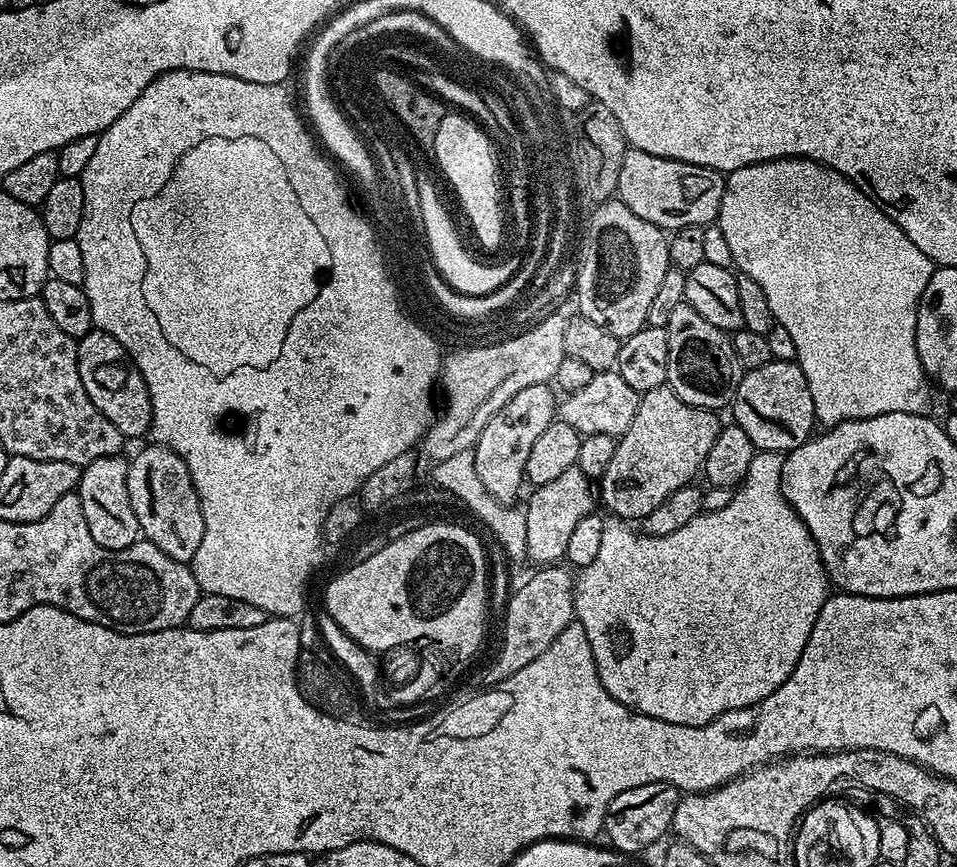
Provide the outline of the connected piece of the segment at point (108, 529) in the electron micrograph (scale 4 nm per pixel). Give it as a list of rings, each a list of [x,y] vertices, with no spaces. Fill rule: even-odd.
[[[123,455],[98,458],[94,462],[83,465],[78,485],[78,495],[82,502],[82,514],[86,514],[86,526],[90,526],[90,534],[98,546],[111,552],[122,550],[126,546],[135,544],[141,539],[140,523],[130,506],[130,494],[126,490],[126,474],[128,473],[128,460]]]

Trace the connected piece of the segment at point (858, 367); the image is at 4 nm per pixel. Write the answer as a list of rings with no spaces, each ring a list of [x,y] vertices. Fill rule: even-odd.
[[[787,156],[781,160],[742,166],[742,170],[727,173],[718,226],[722,234],[726,234],[733,265],[743,275],[754,278],[758,286],[762,286],[762,294],[766,294],[766,302],[770,302],[770,310],[776,323],[790,333],[796,351],[795,363],[799,364],[802,374],[806,374],[806,386],[810,386],[808,396],[814,398],[814,414],[821,425],[835,426],[847,420],[865,420],[882,414],[933,415],[936,404],[932,401],[931,390],[928,389],[930,380],[924,374],[921,355],[916,349],[916,319],[920,317],[918,306],[926,290],[926,282],[930,282],[934,271],[932,259],[922,254],[922,250],[918,250],[918,246],[914,246],[914,242],[910,242],[910,238],[902,234],[900,227],[870,197],[862,194],[862,190],[858,190],[854,182],[825,164],[804,160],[801,156]]]

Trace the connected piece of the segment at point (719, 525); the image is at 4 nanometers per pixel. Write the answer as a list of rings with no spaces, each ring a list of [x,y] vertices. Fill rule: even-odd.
[[[757,451],[750,462],[750,470],[746,470],[743,484],[733,491],[730,506],[722,506],[722,510],[704,512],[686,522],[682,530],[674,530],[674,534],[645,536],[637,529],[636,533],[632,529],[635,527],[624,522],[617,523],[617,528],[609,527],[605,531],[602,562],[579,569],[575,577],[575,619],[586,630],[598,678],[610,698],[662,722],[674,722],[678,726],[706,726],[726,710],[745,708],[754,702],[762,702],[762,698],[774,694],[774,690],[778,690],[778,686],[782,686],[782,682],[790,678],[794,666],[798,666],[798,658],[802,658],[802,650],[810,638],[810,630],[814,630],[814,622],[822,606],[828,601],[830,581],[810,530],[782,494],[780,479],[783,465],[784,456],[781,453]]]

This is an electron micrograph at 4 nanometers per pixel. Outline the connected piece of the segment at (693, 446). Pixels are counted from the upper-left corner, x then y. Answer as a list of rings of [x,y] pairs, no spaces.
[[[667,384],[643,393],[634,414],[634,422],[630,422],[623,436],[617,439],[614,458],[610,458],[606,474],[598,481],[598,496],[602,504],[614,515],[620,516],[616,518],[621,521],[640,522],[646,514],[650,514],[650,510],[666,502],[674,490],[693,483],[697,479],[695,476],[703,469],[706,454],[710,454],[710,446],[714,446],[714,438],[718,438],[720,433],[722,420],[716,416],[719,415],[711,408],[695,408],[682,402],[682,398],[678,398],[678,394],[674,394]]]

